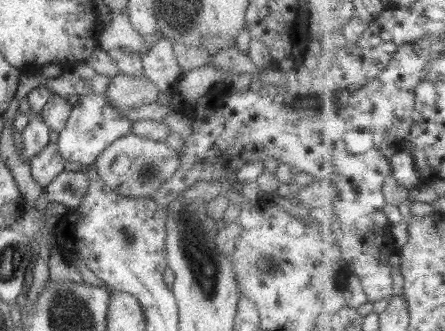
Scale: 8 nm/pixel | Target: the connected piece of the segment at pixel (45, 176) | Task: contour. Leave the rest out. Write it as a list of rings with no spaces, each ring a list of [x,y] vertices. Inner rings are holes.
[[[49,142],[37,155],[32,156],[27,164],[34,182],[45,187],[63,171],[65,161],[60,157],[56,143]]]

